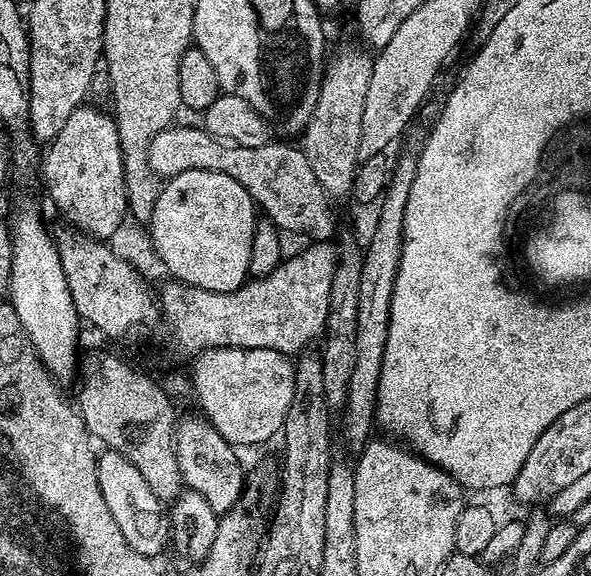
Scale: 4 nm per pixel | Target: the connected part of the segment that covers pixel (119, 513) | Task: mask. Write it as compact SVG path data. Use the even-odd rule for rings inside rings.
M101 452L96 466L98 487L102 487L106 507L110 507L110 515L114 515L122 535L126 535L126 543L142 555L159 558L159 553L170 545L170 517L165 506L154 495L154 491L150 491L150 483L142 479L138 467L134 467L129 459L116 452Z

